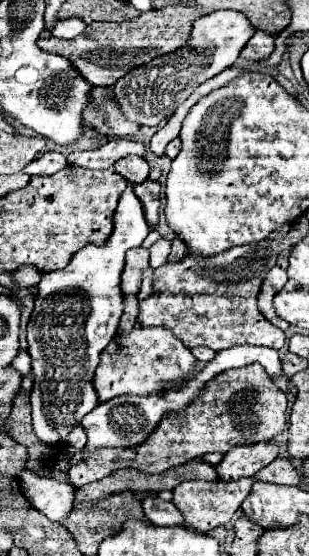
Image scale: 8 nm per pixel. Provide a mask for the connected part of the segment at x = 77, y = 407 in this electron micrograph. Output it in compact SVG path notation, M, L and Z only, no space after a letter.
M128 184L118 200L110 238L102 246L84 246L72 256L66 268L42 274L36 286L38 294L34 296L34 312L28 322L28 352L32 356L34 372L30 406L38 414L48 416L34 418L34 432L50 446L66 444L72 428L98 406L92 376L98 366L100 352L118 332L124 302L120 288L124 254L132 246L140 246L148 234L150 224L142 202L134 194L134 186Z

